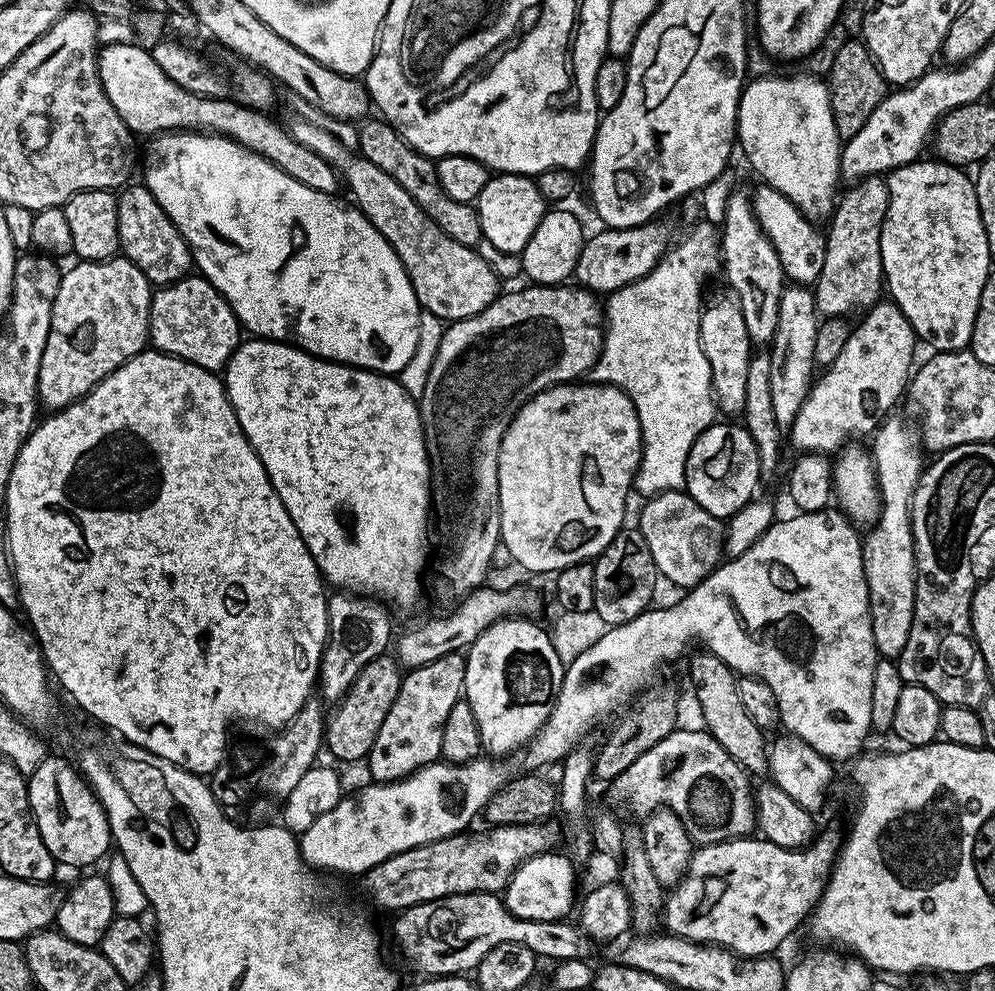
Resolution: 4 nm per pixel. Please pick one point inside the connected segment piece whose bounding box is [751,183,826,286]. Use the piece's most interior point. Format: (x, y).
(798, 244)

